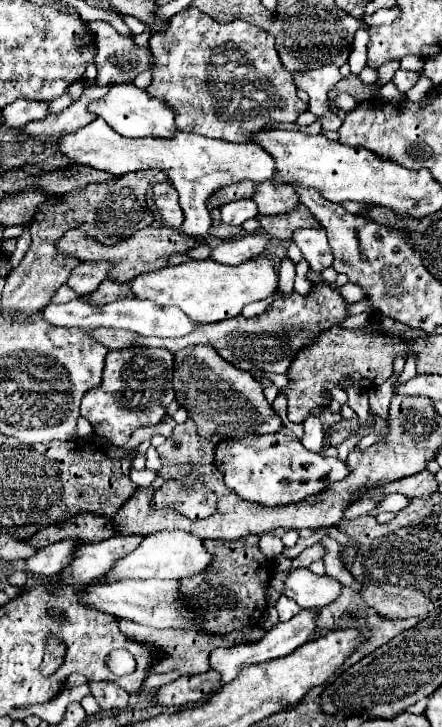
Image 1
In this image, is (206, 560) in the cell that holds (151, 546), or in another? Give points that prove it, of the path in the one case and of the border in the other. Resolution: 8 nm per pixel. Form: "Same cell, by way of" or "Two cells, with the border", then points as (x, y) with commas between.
Same cell, by way of (179, 548)

